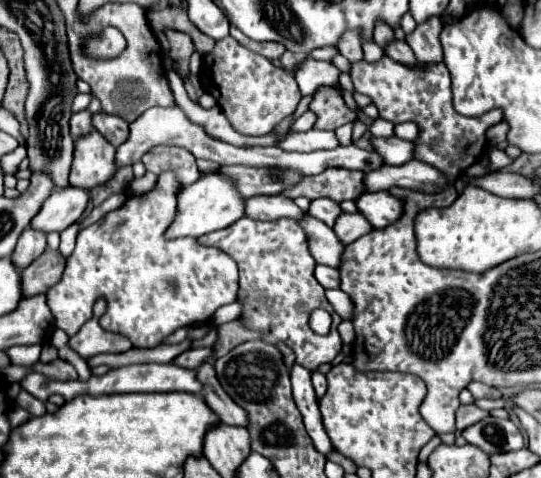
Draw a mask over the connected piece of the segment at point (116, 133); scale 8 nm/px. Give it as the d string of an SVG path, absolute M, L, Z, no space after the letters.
M93 113L93 127L111 143L111 145L121 145L127 135L129 135L129 123L117 115L109 115L109 113Z

